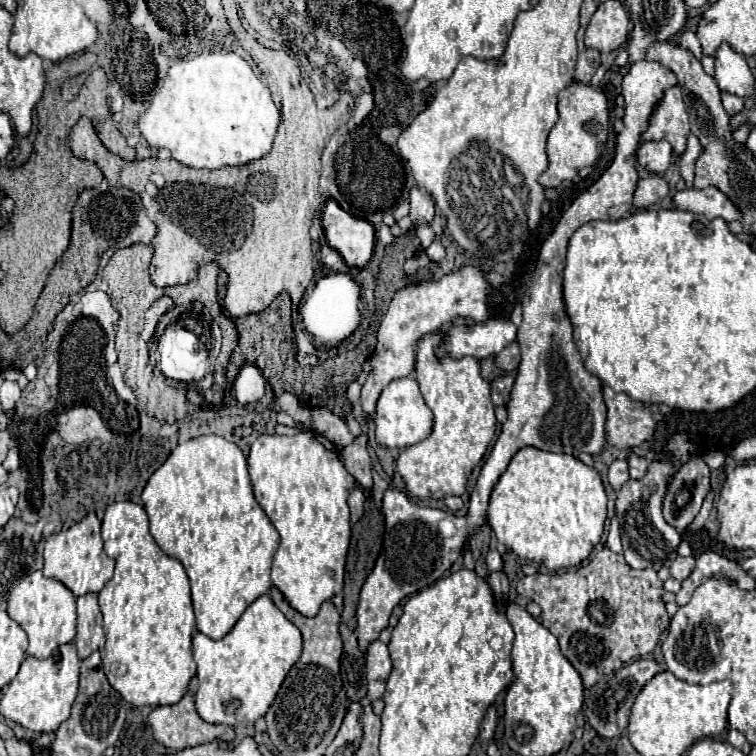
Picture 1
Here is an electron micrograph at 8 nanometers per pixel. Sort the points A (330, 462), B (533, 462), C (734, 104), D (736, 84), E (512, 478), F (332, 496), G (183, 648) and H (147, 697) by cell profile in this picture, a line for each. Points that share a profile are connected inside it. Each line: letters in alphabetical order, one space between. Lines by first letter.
A F
B E
C
D
G H

